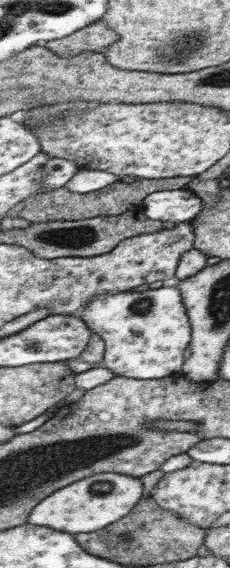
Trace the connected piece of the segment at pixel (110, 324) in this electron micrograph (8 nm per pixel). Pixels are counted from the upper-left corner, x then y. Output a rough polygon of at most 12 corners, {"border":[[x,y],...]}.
{"border":[[177,286],[94,298],[78,316],[104,367],[186,372],[192,323]]}

